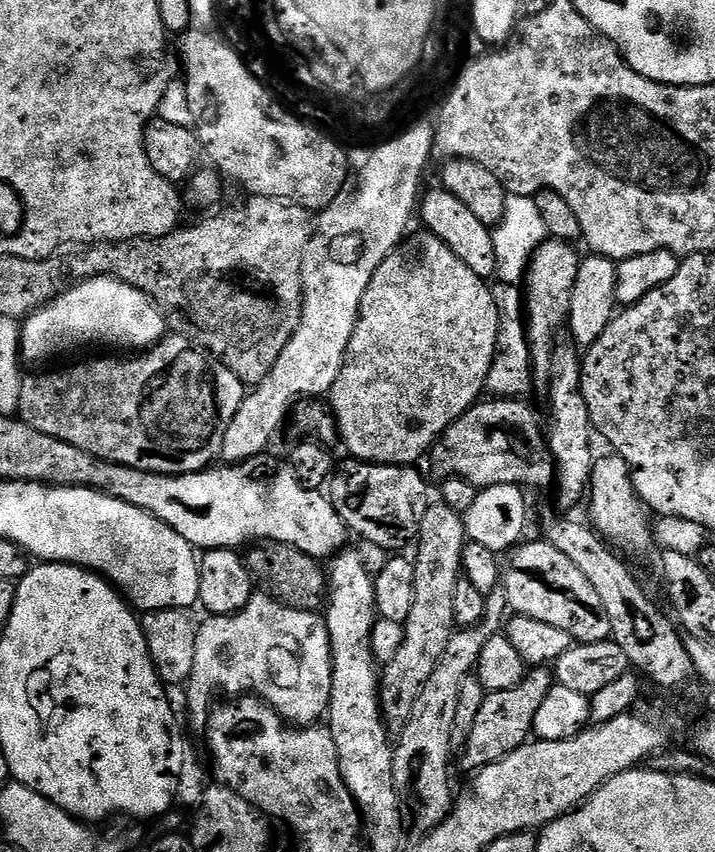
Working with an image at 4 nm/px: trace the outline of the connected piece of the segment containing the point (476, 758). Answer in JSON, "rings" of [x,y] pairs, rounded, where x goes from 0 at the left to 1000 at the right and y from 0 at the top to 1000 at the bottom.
{"rings":[[[750,782],[734,792],[724,805],[719,805],[719,810],[685,812],[678,816],[674,833],[669,836],[663,852],[653,860],[655,874],[650,876],[649,888],[643,892],[645,899],[655,908],[670,906],[673,901],[708,890],[719,880],[724,880],[724,876],[740,872],[745,863],[747,842],[751,840],[764,815],[772,806],[775,806],[773,790],[765,783]]]}

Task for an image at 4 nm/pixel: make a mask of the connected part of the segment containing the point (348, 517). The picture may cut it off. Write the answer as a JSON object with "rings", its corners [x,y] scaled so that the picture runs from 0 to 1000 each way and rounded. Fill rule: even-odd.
{"rings":[[[508,543],[498,548],[501,549],[495,550],[481,563],[466,570],[464,577],[462,576],[464,593],[485,616],[488,626],[497,630],[499,628],[523,642],[543,648],[540,650],[557,650],[566,647],[568,641],[575,642],[586,633],[590,609],[604,590],[594,561],[583,553],[583,548],[575,546]]]}

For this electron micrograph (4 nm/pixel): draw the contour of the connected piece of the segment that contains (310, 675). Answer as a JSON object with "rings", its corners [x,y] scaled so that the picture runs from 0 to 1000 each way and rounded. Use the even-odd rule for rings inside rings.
{"rings":[[[369,692],[359,694],[329,723],[291,725],[285,734],[281,731],[274,738],[271,786],[260,804],[263,845],[280,857],[290,856],[302,808],[320,812],[324,819],[351,815],[378,827],[408,852],[436,852],[452,846],[464,823],[464,754],[457,727],[441,718],[403,714]]]}

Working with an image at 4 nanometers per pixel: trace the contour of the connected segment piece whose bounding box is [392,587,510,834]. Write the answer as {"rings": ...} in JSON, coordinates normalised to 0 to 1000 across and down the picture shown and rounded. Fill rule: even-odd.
{"rings":[[[703,689],[681,696],[676,727],[662,737],[643,737],[632,743],[624,768],[618,768],[607,791],[601,791],[601,800],[590,805],[585,829],[579,829],[579,838],[558,860],[559,870],[552,870],[548,912],[555,930],[569,938],[572,934],[582,942],[576,953],[582,957],[582,972],[587,979],[606,977],[635,947],[632,920],[627,917],[627,896],[632,892],[632,864],[639,863],[641,815],[646,815],[646,805],[667,788],[680,754],[685,754],[685,749],[706,736],[712,718],[710,696]]]}

